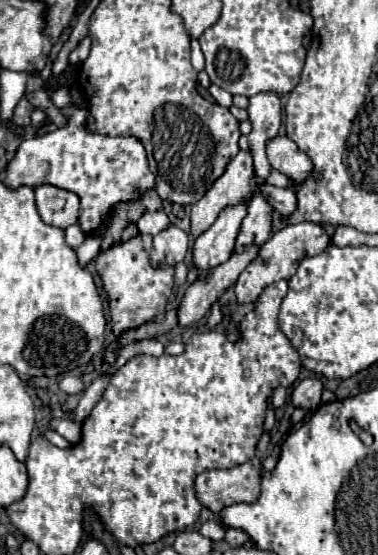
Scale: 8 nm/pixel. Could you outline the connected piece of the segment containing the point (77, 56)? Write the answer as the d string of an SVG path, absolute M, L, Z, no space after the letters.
M88 37L88 39L84 39L84 41L80 41L80 45L70 53L70 63L72 63L72 65L82 63L82 61L86 59L88 51L90 51L90 37Z

